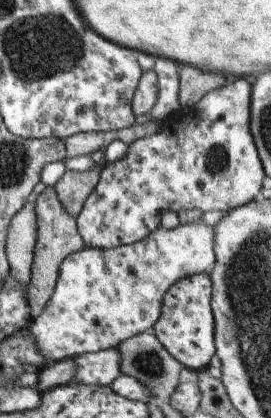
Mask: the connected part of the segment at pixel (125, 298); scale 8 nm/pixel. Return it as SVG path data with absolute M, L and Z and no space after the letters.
M198 222L178 225L173 230L161 226L143 239L129 245L109 249L82 247L70 253L59 266L52 294L30 325L39 353L45 360L44 366L59 360L77 357L82 353L93 353L116 347L120 341L138 333L149 332L158 318L164 293L182 277L209 273L214 264L214 229L206 223Z

